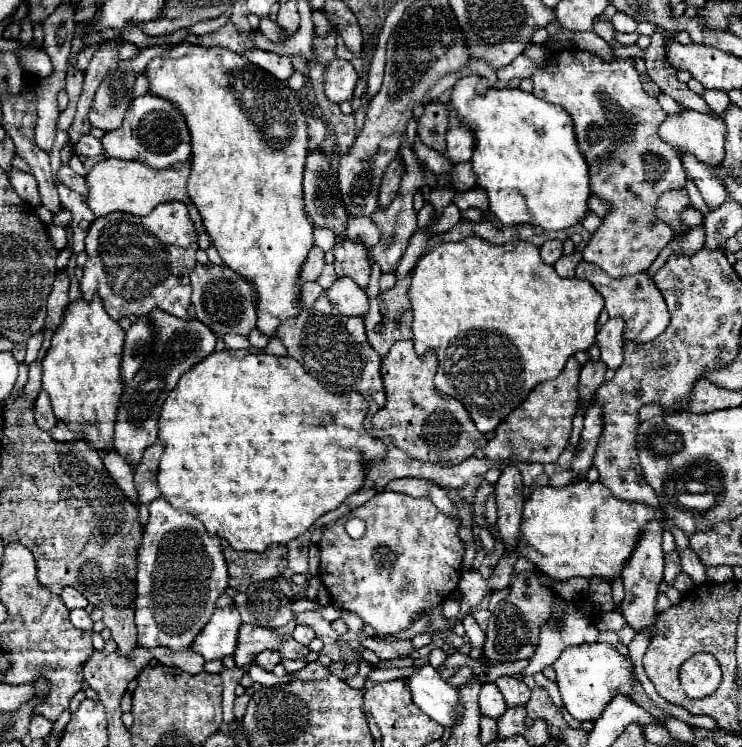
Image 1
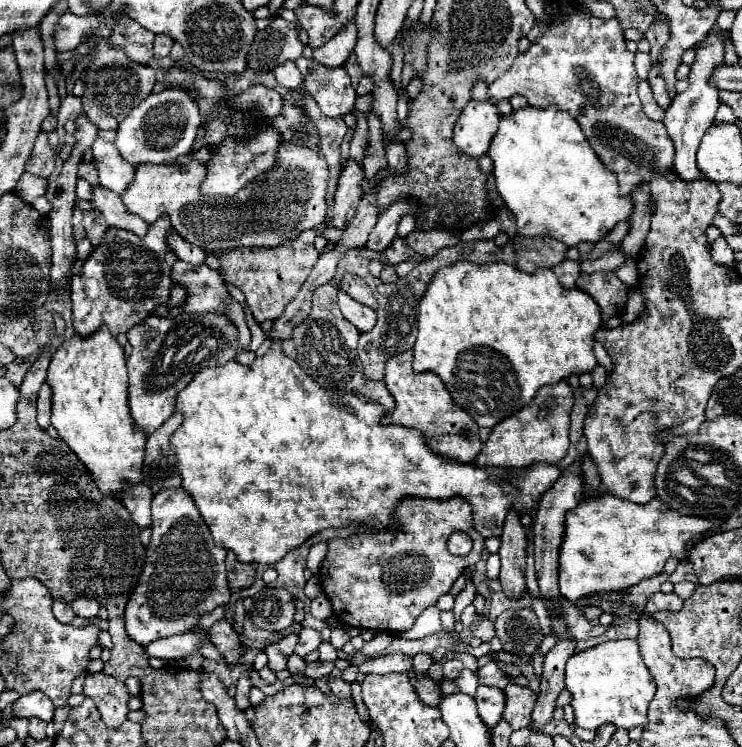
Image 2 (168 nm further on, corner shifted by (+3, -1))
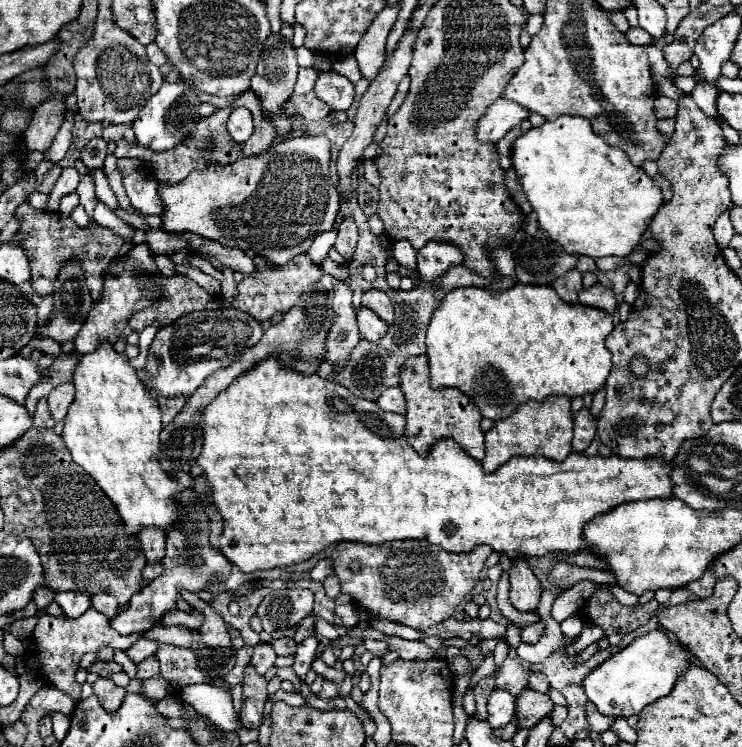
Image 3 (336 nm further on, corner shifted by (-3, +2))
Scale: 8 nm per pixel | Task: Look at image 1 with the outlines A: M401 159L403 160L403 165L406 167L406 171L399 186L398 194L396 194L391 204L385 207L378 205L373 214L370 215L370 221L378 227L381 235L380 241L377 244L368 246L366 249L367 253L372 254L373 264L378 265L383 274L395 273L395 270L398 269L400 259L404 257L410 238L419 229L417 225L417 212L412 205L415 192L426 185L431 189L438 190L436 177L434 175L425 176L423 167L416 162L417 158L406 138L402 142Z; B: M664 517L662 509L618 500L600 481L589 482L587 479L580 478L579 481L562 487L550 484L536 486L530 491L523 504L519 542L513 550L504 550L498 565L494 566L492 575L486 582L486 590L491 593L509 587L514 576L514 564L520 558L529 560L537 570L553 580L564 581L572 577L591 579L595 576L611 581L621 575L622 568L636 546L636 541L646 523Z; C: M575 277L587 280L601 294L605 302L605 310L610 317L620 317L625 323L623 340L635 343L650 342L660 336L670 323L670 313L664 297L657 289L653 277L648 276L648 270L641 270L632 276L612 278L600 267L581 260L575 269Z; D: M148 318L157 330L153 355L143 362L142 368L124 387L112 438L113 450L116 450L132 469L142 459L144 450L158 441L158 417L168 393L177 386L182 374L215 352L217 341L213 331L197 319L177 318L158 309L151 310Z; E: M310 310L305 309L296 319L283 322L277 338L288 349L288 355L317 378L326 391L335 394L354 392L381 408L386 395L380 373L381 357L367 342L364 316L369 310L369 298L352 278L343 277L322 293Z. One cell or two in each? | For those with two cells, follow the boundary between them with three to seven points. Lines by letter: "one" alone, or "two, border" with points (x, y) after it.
A: one
B: one
C: one
D: one
E: two, border (326, 291), (325, 294), (329, 303), (343, 314), (362, 317)

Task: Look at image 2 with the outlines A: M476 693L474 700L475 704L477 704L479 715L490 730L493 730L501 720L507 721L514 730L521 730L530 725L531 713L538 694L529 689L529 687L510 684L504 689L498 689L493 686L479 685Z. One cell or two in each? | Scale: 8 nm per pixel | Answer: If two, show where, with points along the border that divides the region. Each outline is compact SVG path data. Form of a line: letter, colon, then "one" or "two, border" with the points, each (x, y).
A: two, border (502, 689), (505, 695), (503, 719)

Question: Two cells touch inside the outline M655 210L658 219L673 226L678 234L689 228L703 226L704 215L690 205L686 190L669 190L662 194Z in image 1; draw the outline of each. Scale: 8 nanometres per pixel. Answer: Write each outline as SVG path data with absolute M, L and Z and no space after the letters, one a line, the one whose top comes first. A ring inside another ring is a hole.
M669 190L660 196L655 213L658 219L671 224L678 234L682 234L686 229L679 223L679 218L682 210L685 210L689 204L690 199L686 190Z
M690 204L686 206L685 210L682 210L679 218L679 223L681 223L681 226L685 227L686 230L703 226L703 221L704 215L702 212Z

